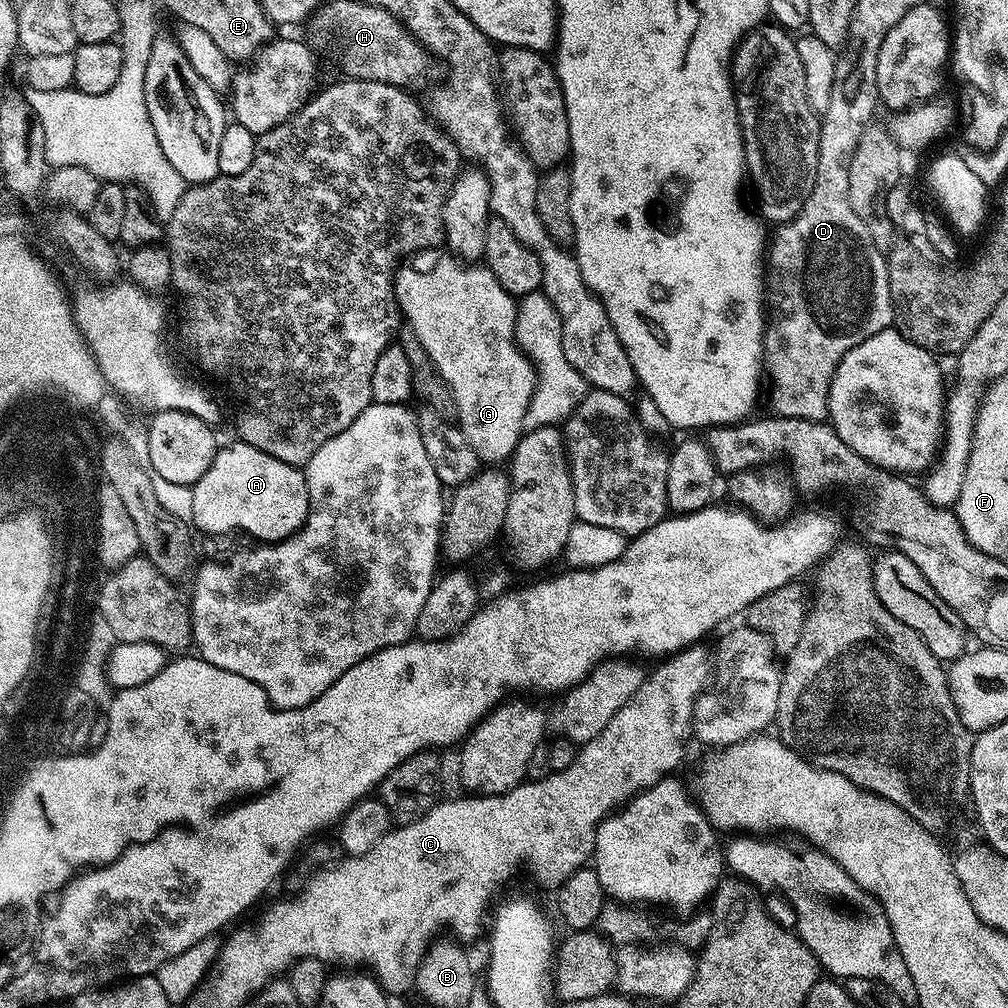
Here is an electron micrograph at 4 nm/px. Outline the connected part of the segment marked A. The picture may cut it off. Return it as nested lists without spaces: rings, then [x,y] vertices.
[[[232,442],[229,448],[221,447],[217,451],[216,456],[212,459],[210,470],[206,470],[206,474],[202,474],[202,478],[197,484],[191,485],[192,497],[194,498],[194,506],[192,507],[191,523],[197,528],[200,527],[204,532],[232,532],[237,528],[240,532],[249,532],[256,542],[279,542],[286,539],[287,536],[293,536],[296,531],[306,522],[308,517],[308,483],[304,480],[303,471],[295,464],[287,464],[278,458],[274,458],[270,454],[266,454],[262,450],[258,450],[249,444]]]

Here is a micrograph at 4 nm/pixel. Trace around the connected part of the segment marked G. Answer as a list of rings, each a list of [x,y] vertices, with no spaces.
[[[455,259],[440,260],[433,268],[419,272],[404,268],[395,273],[396,303],[406,317],[407,327],[422,342],[432,365],[452,388],[456,420],[463,443],[474,450],[485,465],[500,466],[511,457],[526,429],[524,419],[536,385],[536,372],[527,356],[516,346],[517,301],[494,278],[486,266],[465,266]]]

